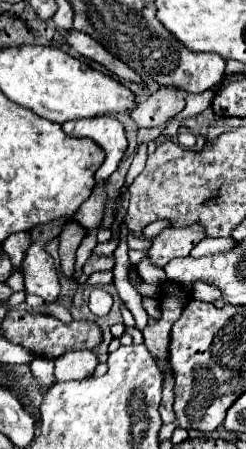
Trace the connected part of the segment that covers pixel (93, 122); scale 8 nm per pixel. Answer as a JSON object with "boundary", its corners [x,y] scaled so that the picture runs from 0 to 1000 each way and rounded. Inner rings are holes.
{"boundary":[[[423,256],[423,261],[301,265],[301,269],[268,269],[252,287],[293,305],[358,305],[431,336],[431,354],[390,381],[390,403],[439,399],[480,376],[480,363],[520,327],[520,314],[496,274],[472,261]]]}

